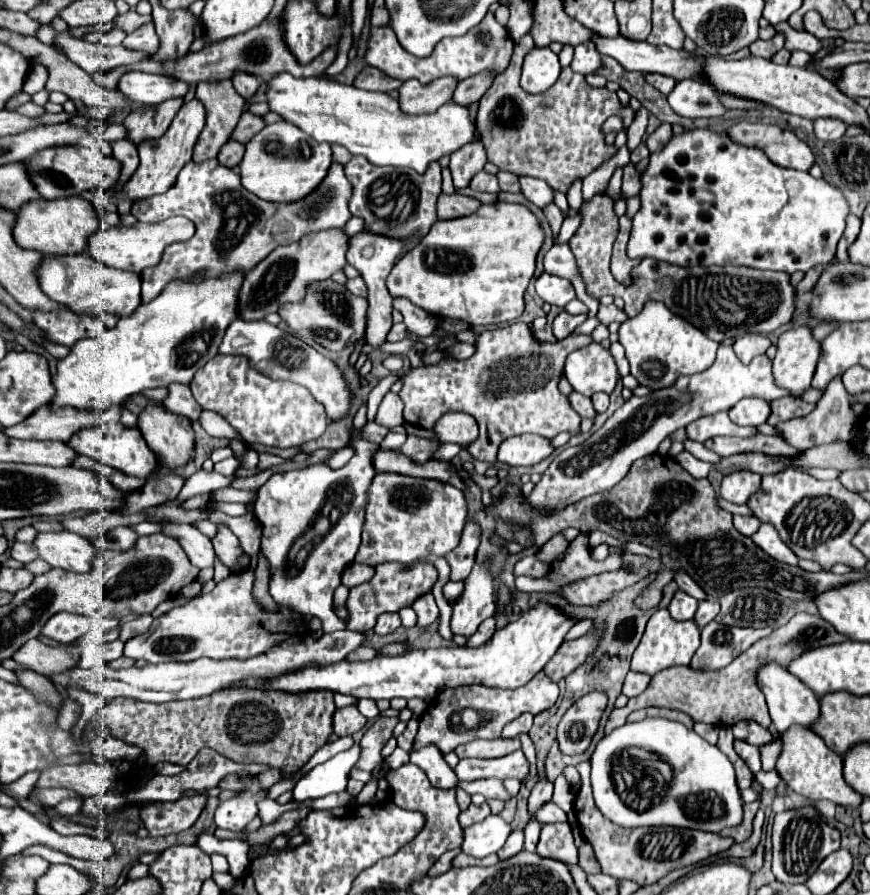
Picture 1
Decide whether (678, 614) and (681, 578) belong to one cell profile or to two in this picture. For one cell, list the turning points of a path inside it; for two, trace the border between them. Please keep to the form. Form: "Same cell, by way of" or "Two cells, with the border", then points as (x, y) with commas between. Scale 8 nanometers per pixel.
Two cells, with the border (679, 590), (684, 591), (684, 593), (687, 593), (688, 595), (691, 595), (692, 597), (694, 597), (695, 600), (698, 600), (699, 602)

